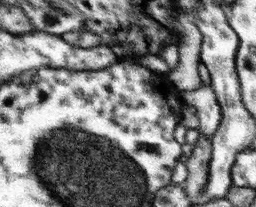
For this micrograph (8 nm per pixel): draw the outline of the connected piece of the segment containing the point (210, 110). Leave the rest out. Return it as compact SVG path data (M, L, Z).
M201 85L194 91L180 91L183 103L192 105L197 110L199 118L199 133L212 139L223 120L223 111L212 85Z

